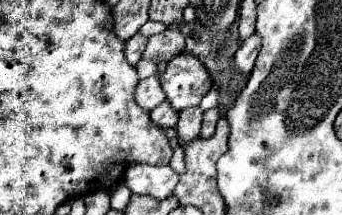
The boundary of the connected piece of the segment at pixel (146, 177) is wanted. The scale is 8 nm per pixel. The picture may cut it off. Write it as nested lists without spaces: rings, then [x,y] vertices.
[[[133,165],[123,175],[123,185],[127,185],[133,193],[151,195],[155,199],[171,197],[177,181],[179,173],[175,173],[169,165],[165,167]]]

